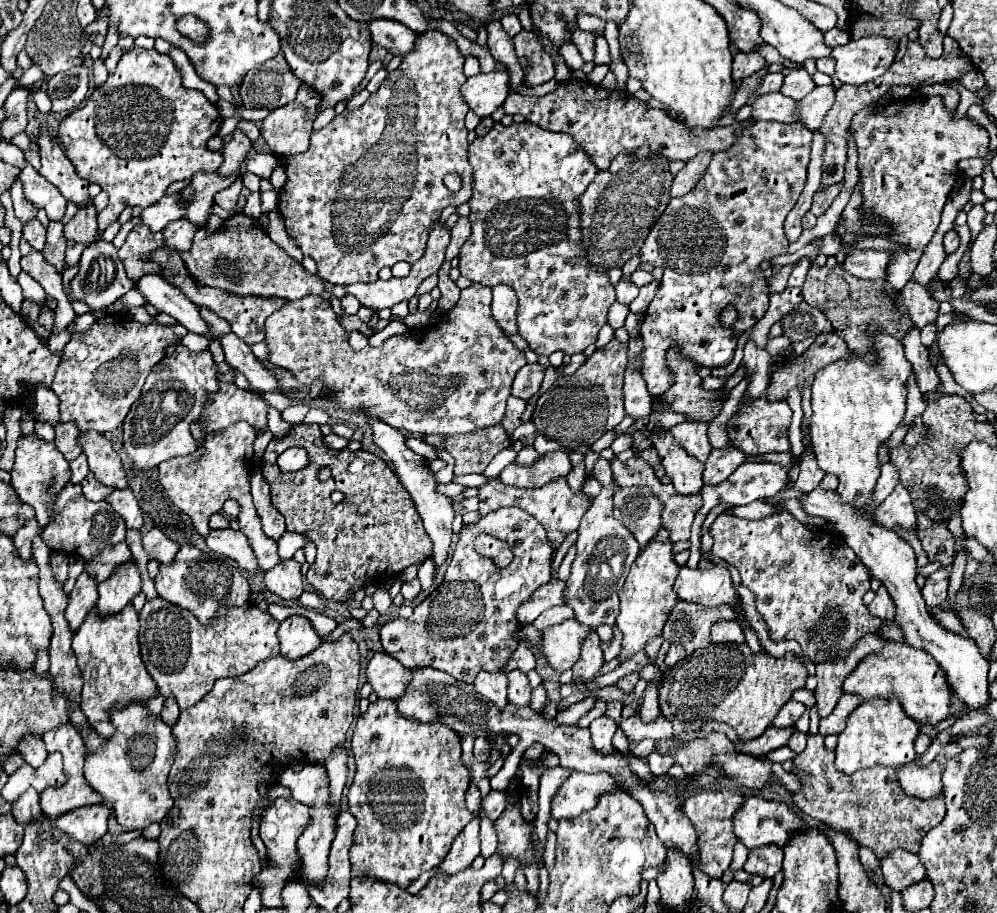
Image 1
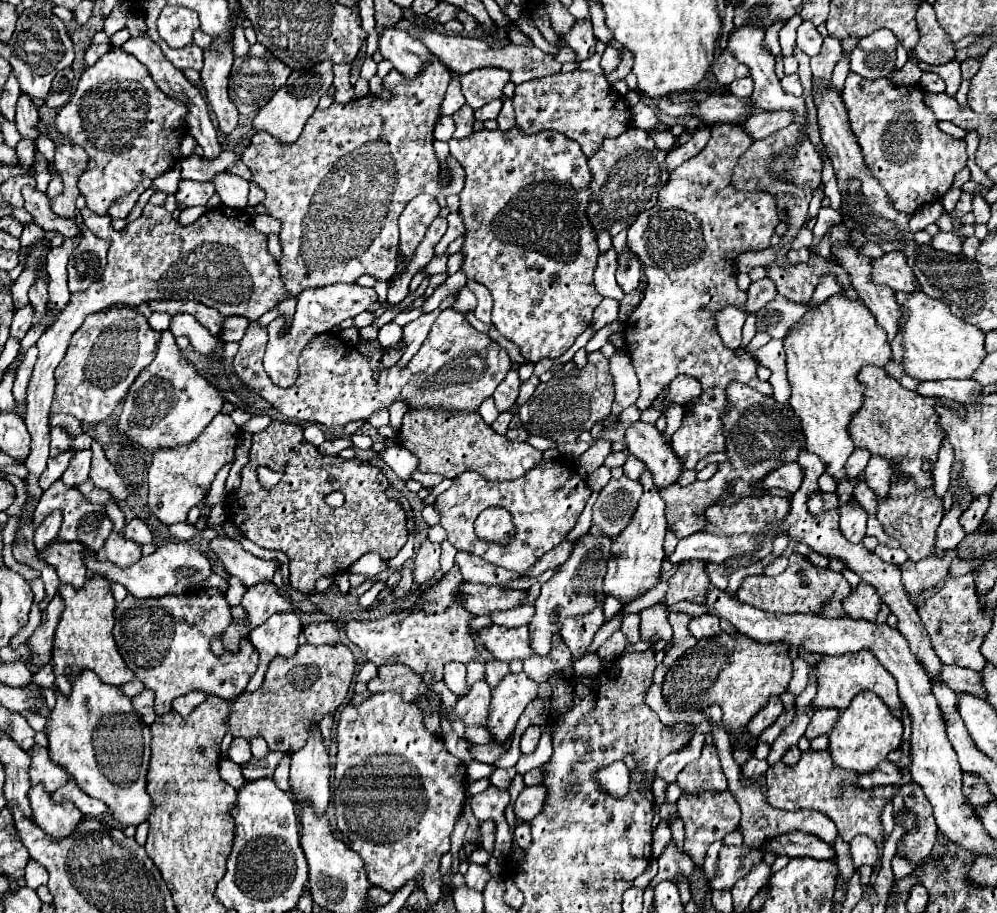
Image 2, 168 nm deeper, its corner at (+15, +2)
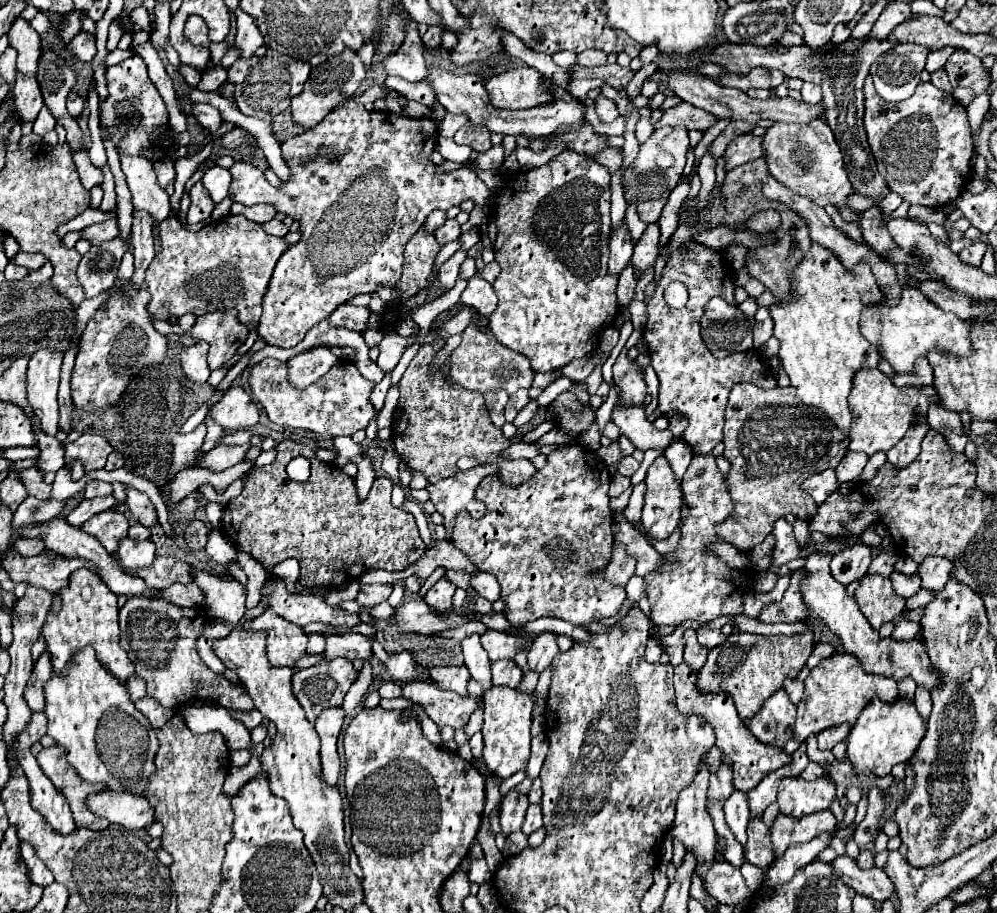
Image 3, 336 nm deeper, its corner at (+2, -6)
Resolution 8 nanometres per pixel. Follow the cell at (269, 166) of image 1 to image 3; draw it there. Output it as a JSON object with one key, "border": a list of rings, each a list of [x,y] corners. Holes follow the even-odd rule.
{"border":[[[214,165],[214,167],[210,167],[206,171],[202,183],[204,181],[206,181],[206,191],[210,193],[214,203],[220,203],[228,195],[228,189],[230,189],[230,173],[228,173],[228,169],[224,169],[220,165]]]}

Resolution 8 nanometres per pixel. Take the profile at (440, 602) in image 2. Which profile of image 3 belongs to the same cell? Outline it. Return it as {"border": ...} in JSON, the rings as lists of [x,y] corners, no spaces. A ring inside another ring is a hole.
{"border":[[[324,631],[326,635],[326,661],[332,661],[336,657],[346,657],[346,659],[370,659],[372,653],[372,639],[368,635],[360,633],[330,633]]]}

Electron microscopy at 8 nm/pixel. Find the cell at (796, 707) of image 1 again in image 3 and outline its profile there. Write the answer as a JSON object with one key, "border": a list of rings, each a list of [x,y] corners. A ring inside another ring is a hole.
{"border":[[[780,689],[770,697],[762,711],[754,715],[752,719],[746,719],[746,727],[754,733],[754,737],[766,745],[784,747],[784,743],[794,733],[794,721],[796,721],[796,705],[788,699],[786,691]]]}

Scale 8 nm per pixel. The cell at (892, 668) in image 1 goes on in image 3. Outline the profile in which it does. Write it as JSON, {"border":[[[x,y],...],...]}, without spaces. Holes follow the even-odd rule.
{"border":[[[836,653],[828,659],[824,659],[818,667],[810,671],[810,677],[804,681],[804,697],[798,703],[798,717],[794,727],[794,739],[806,741],[806,737],[816,735],[828,727],[850,723],[854,725],[862,709],[872,701],[874,697],[882,699],[884,703],[894,703],[900,697],[898,683],[890,677],[878,677],[874,673],[866,673],[862,669],[862,663],[852,653]]]}

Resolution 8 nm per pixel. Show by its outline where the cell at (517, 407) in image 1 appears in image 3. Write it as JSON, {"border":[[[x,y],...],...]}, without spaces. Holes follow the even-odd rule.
{"border":[[[498,391],[498,393],[492,395],[492,397],[488,397],[488,401],[486,401],[486,407],[488,407],[488,411],[490,411],[492,423],[498,425],[500,429],[502,429],[504,423],[506,423],[506,419],[504,419],[506,401],[508,401],[508,393],[502,393],[502,391]]]}

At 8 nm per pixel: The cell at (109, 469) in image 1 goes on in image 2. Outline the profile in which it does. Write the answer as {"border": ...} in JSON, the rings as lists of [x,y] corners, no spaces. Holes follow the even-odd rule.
{"border":[[[93,441],[93,463],[91,463],[91,473],[89,477],[93,479],[95,487],[101,487],[101,489],[107,489],[111,493],[111,497],[119,503],[119,501],[125,501],[129,497],[127,493],[127,487],[123,483],[123,479],[117,475],[115,467],[107,461],[101,445],[97,441]]]}

